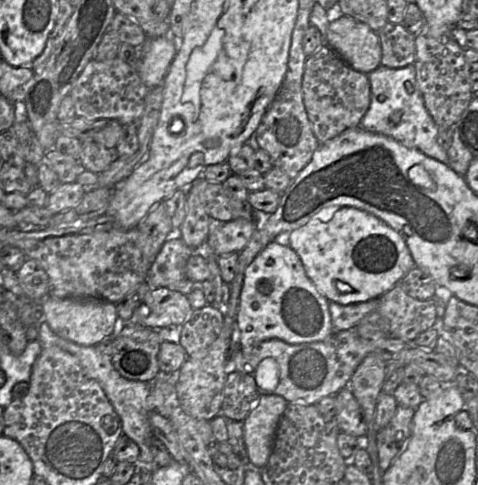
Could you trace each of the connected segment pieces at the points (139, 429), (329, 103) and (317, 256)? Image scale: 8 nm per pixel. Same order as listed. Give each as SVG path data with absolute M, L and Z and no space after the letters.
M45 320L39 325L37 341L41 344L42 349L50 346L58 346L79 359L87 375L100 384L107 398L119 415L122 422L123 434L128 436L138 445L140 449L139 459L144 462L154 461L154 455L151 451L151 441L154 434L149 422L149 414L152 411L157 411L168 419L172 410L180 406L176 391L176 385L179 380L179 371L167 373L161 372L160 370L156 375L156 378L149 382L128 380L121 376L114 368L111 358L100 353L96 347L78 345L58 336L53 332Z
M328 44L307 57L302 90L305 109L320 144L349 128L360 126L371 103L371 85L367 74L354 70Z
M354 207L320 210L304 226L286 235L319 292L341 305L379 298L400 284L416 265L404 237L383 220Z

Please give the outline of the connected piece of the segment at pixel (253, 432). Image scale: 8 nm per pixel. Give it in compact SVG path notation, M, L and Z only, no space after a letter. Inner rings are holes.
M260 395L244 420L244 442L249 461L263 468L273 451L276 431L288 401L279 395Z

